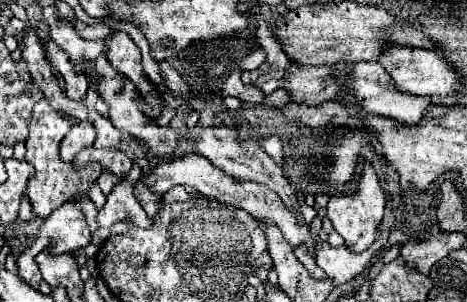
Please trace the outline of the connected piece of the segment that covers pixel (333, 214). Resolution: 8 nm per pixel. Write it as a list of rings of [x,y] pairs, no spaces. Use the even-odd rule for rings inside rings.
[[[363,163],[361,179],[357,181],[357,191],[353,195],[333,195],[327,205],[327,217],[331,219],[335,231],[345,239],[345,247],[353,253],[363,253],[375,241],[375,231],[383,219],[383,209],[385,209],[385,195],[379,187],[375,169],[369,163]]]

